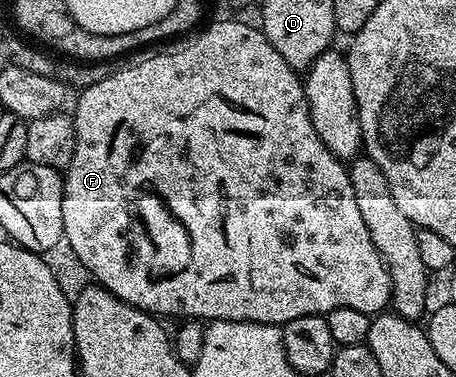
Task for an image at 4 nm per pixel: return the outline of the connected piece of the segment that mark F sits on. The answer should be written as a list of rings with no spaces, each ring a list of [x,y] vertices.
[[[219,20],[216,24],[208,26],[204,32],[196,31],[190,37],[184,48],[179,48],[176,52],[159,52],[148,55],[141,66],[127,66],[125,70],[117,70],[110,78],[105,78],[101,82],[96,82],[94,86],[82,89],[78,93],[79,101],[75,104],[73,119],[75,121],[75,149],[73,150],[73,162],[62,173],[63,178],[63,197],[61,198],[61,218],[63,219],[63,239],[66,247],[71,247],[71,252],[91,271],[90,279],[94,283],[107,288],[119,300],[132,304],[134,308],[139,308],[143,312],[149,312],[156,318],[163,316],[179,316],[178,318],[190,318],[200,322],[210,322],[213,320],[232,320],[233,322],[253,322],[254,324],[274,324],[282,326],[288,324],[293,318],[302,316],[321,316],[341,306],[349,306],[349,310],[361,310],[365,315],[374,317],[384,311],[391,302],[391,279],[387,264],[381,258],[373,238],[369,238],[369,230],[365,230],[365,221],[361,218],[361,210],[357,207],[357,197],[353,195],[353,182],[349,182],[347,173],[348,165],[342,160],[338,160],[321,142],[317,130],[313,130],[313,122],[309,114],[307,105],[307,93],[304,81],[300,73],[273,50],[269,38],[258,27],[251,24],[242,24],[239,20]]]

